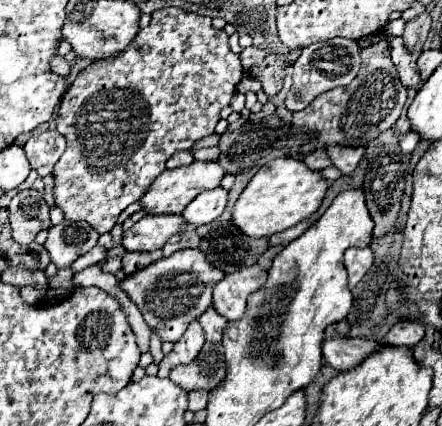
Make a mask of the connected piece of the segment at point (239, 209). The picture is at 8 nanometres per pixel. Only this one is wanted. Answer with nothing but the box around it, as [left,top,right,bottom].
[232,157,328,237]

